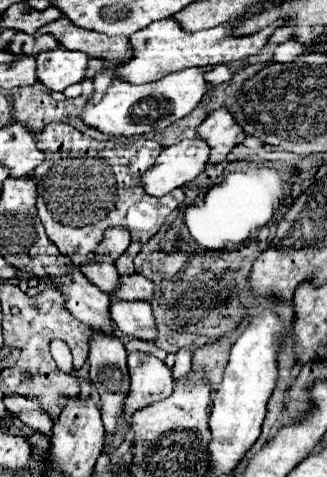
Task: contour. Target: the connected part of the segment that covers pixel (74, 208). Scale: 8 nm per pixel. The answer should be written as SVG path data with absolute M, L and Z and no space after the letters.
M53 122L43 132L39 132L39 148L45 152L45 160L41 166L33 170L33 180L37 184L37 212L47 230L47 236L63 256L69 256L75 266L89 262L95 258L95 248L103 240L103 232L109 226L123 226L131 232L131 248L139 252L141 246L159 232L165 218L183 202L185 190L175 190L173 194L153 198L147 196L139 184L141 172L149 170L155 158L161 154L161 146L155 140L127 140L127 142L97 142L75 130L71 124Z

